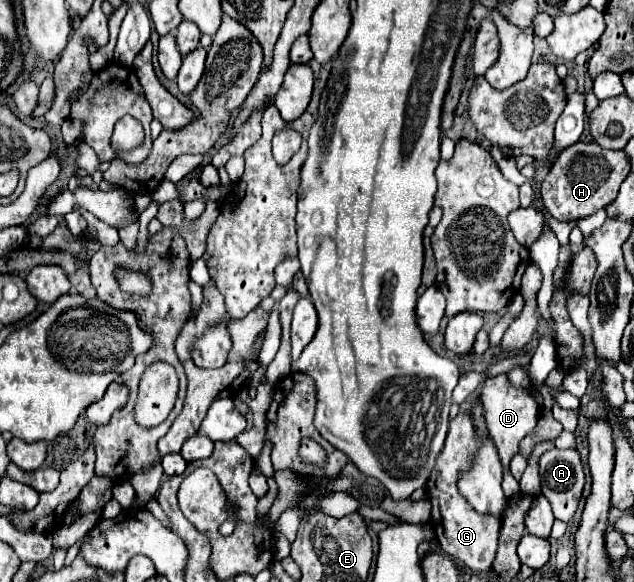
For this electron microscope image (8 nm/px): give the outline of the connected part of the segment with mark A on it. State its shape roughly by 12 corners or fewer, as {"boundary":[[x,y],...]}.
{"boundary":[[551,449],[539,465],[555,519],[571,521],[585,487],[575,449]]}

